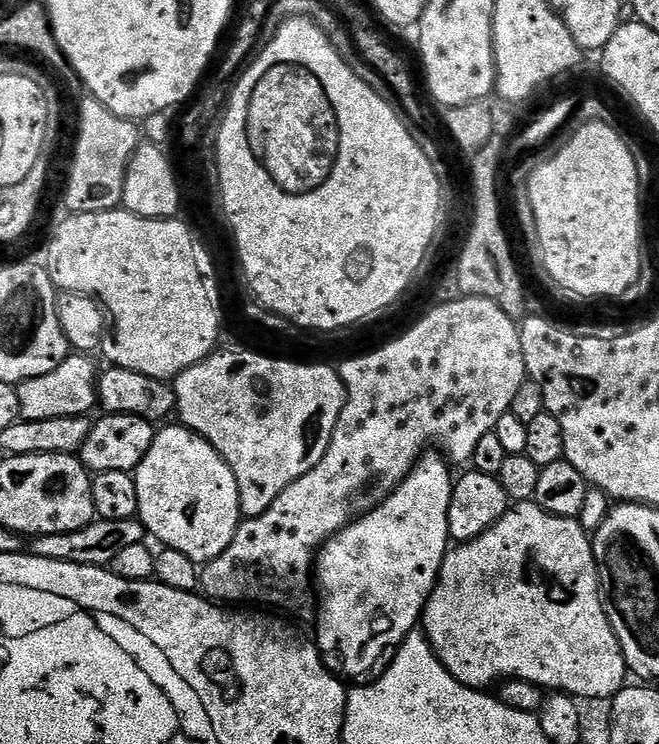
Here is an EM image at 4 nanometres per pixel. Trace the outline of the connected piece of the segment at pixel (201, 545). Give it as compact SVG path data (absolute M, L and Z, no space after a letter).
M161 427L156 433L150 450L142 458L135 470L138 486L138 519L144 525L147 535L152 536L166 548L179 550L197 564L203 566L209 560L218 558L226 546L234 538L238 526L242 523L240 499L238 498L238 482L234 482L234 470L226 466L226 462L197 432L189 428Z

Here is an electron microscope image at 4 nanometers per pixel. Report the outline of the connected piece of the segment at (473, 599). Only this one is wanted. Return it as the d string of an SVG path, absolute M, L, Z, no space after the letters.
M520 502L509 507L508 513L490 530L486 530L473 540L466 540L449 547L446 558L442 562L442 570L436 579L434 590L428 596L422 617L422 631L428 637L437 658L462 682L471 688L491 689L506 680L525 680L545 690L566 692L584 700L611 701L625 687L624 676L629 675L628 664L622 654L622 646L608 621L604 609L604 597L600 595L600 575L596 569L596 559L592 553L592 541L576 518L571 516L555 516L535 502Z

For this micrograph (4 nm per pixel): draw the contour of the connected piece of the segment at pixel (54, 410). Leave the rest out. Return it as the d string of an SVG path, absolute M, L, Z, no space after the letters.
M70 354L58 370L50 370L50 374L15 385L20 419L46 422L46 418L88 416L91 408L95 409L98 404L98 367L92 360L95 359L88 354Z

